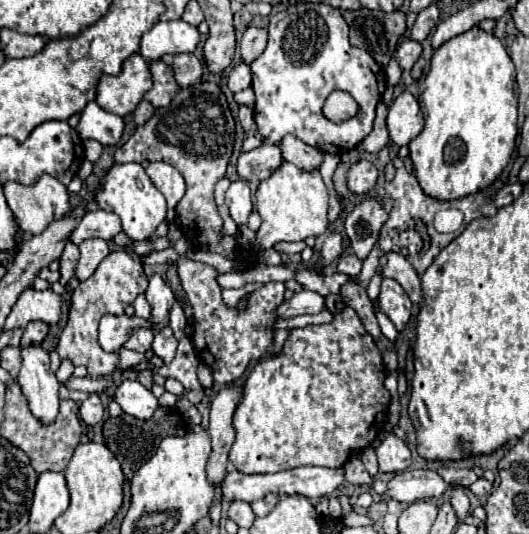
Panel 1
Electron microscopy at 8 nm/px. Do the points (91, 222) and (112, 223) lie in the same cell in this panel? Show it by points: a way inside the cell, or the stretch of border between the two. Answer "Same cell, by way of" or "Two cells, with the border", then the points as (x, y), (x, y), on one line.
Same cell, by way of (93, 222), (104, 228)

